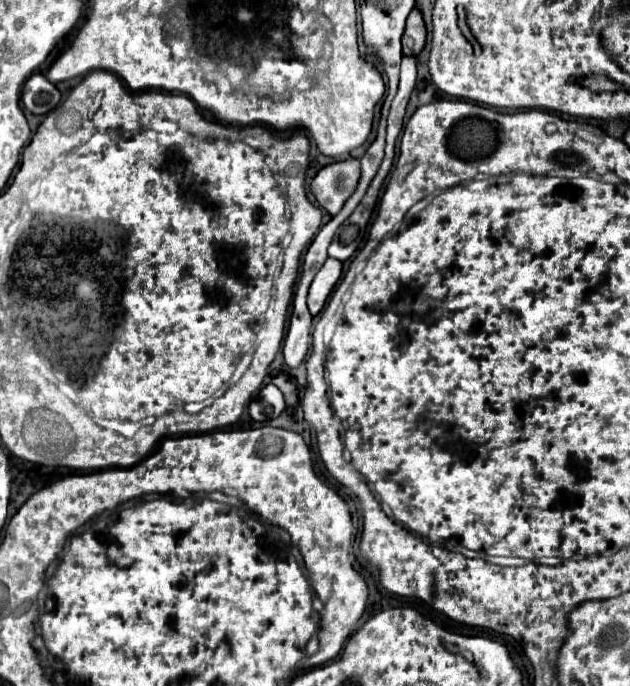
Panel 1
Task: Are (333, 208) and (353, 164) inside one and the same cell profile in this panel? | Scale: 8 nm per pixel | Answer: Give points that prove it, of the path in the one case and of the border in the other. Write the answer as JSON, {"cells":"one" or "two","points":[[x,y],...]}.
{"cells":"one","points":[[341,186]]}

